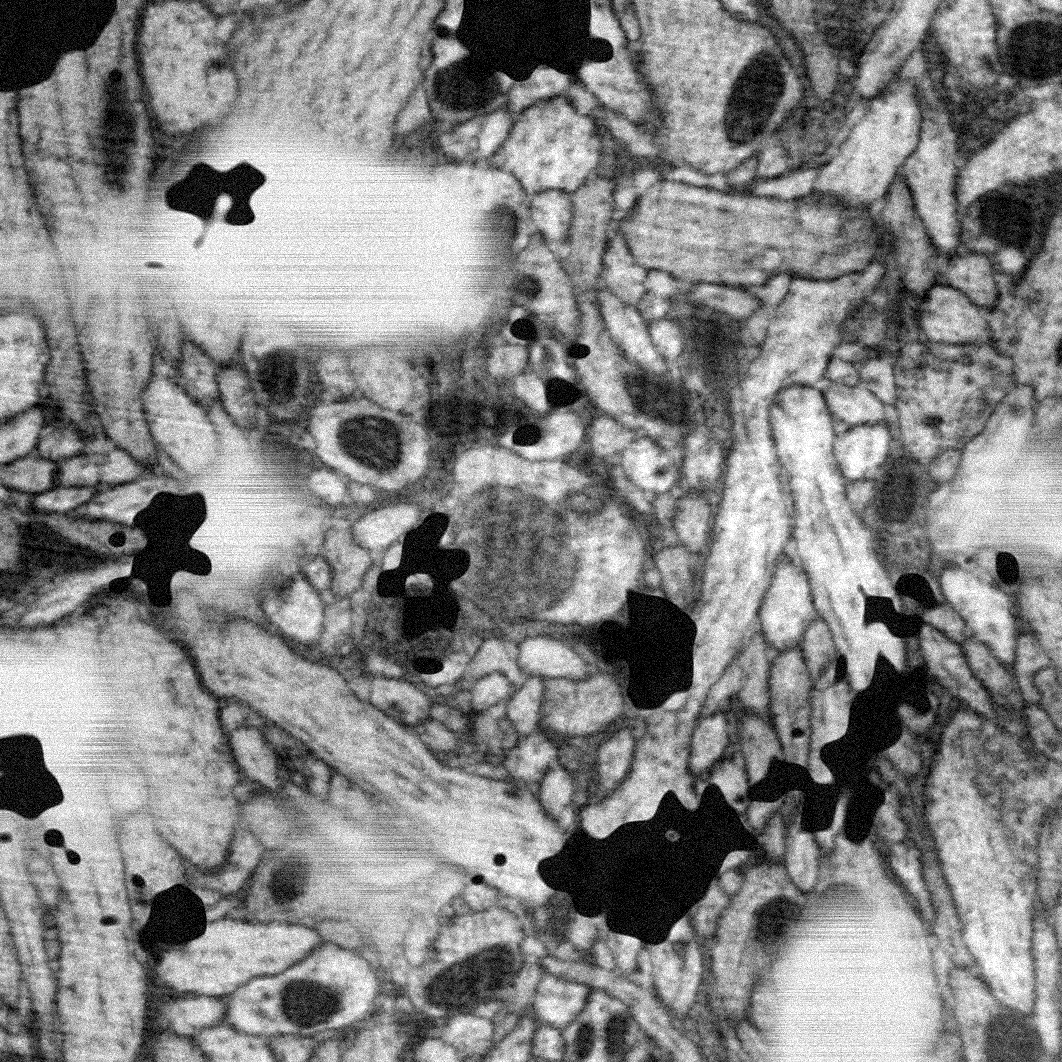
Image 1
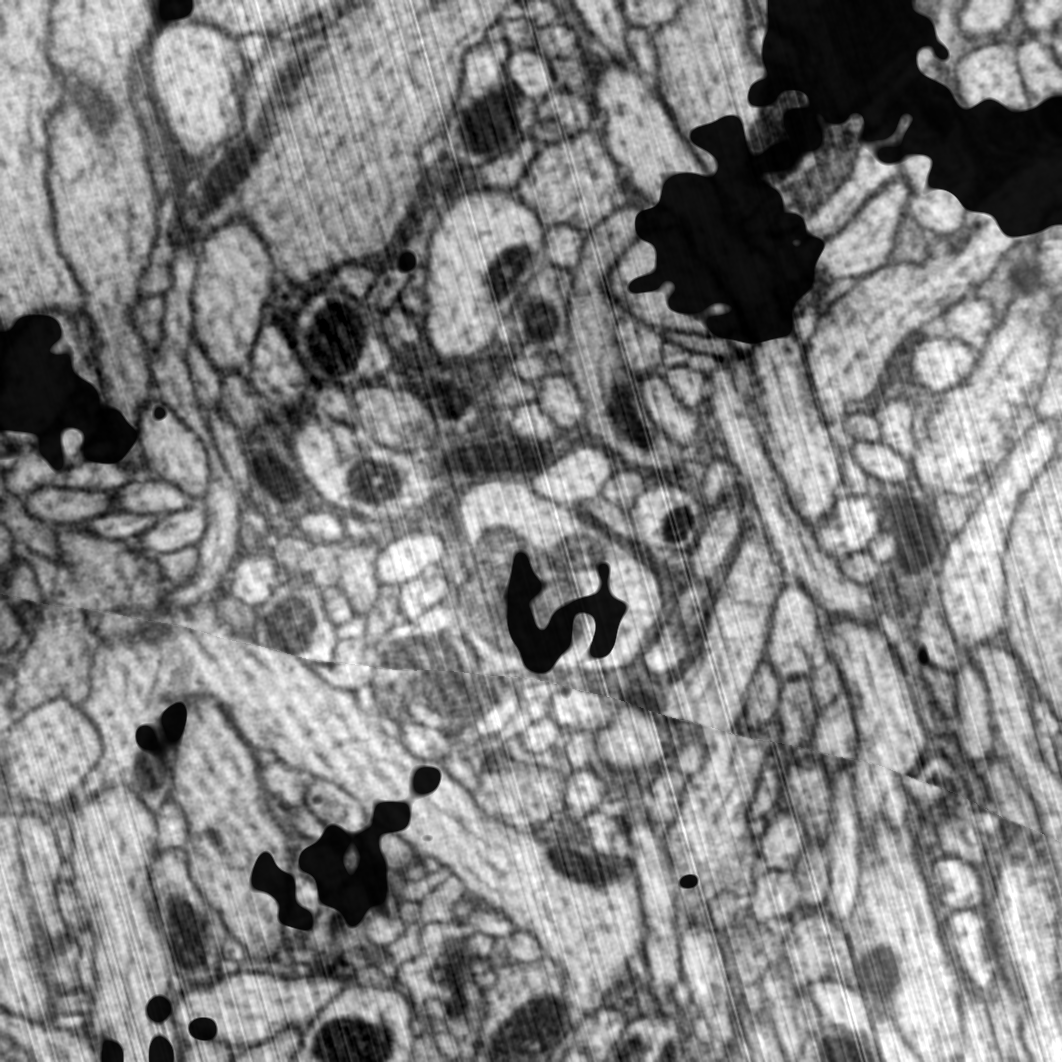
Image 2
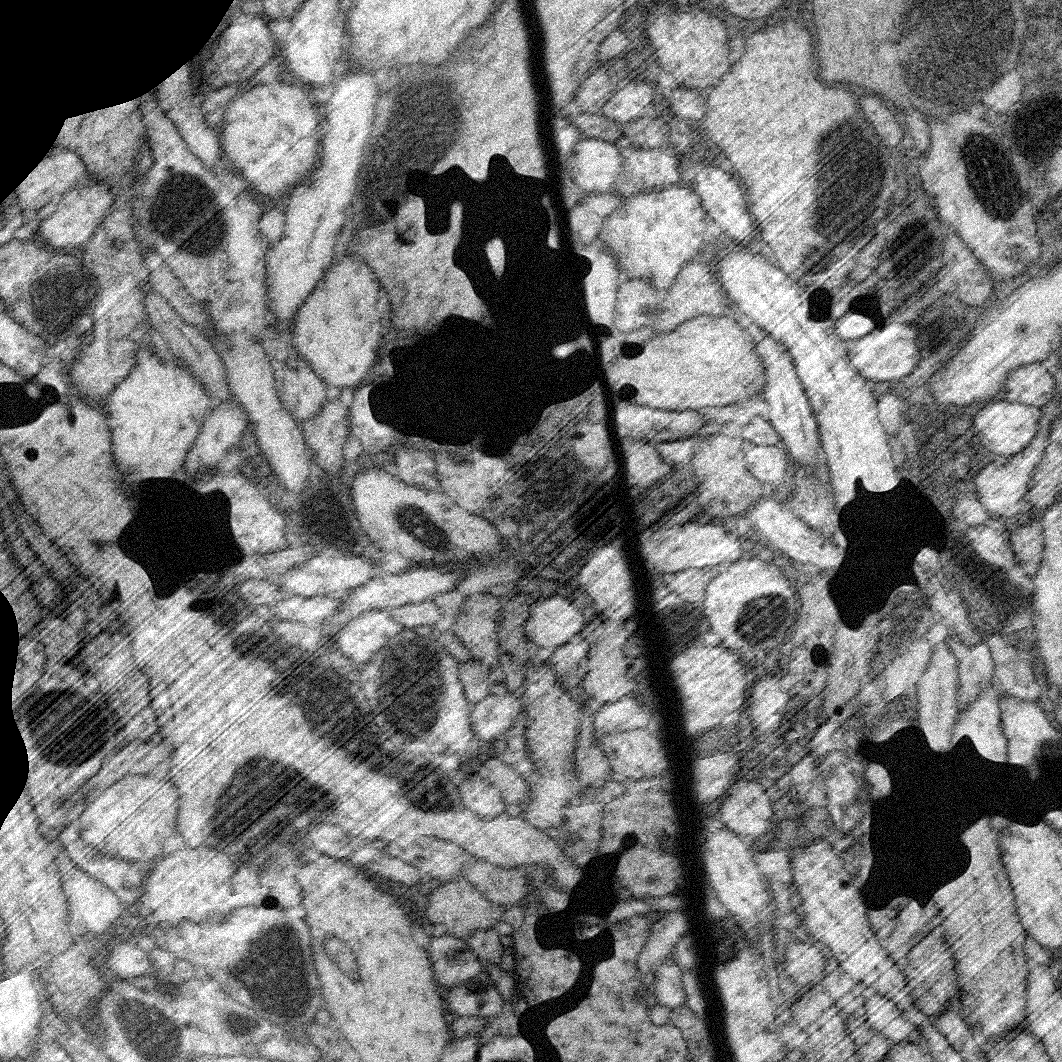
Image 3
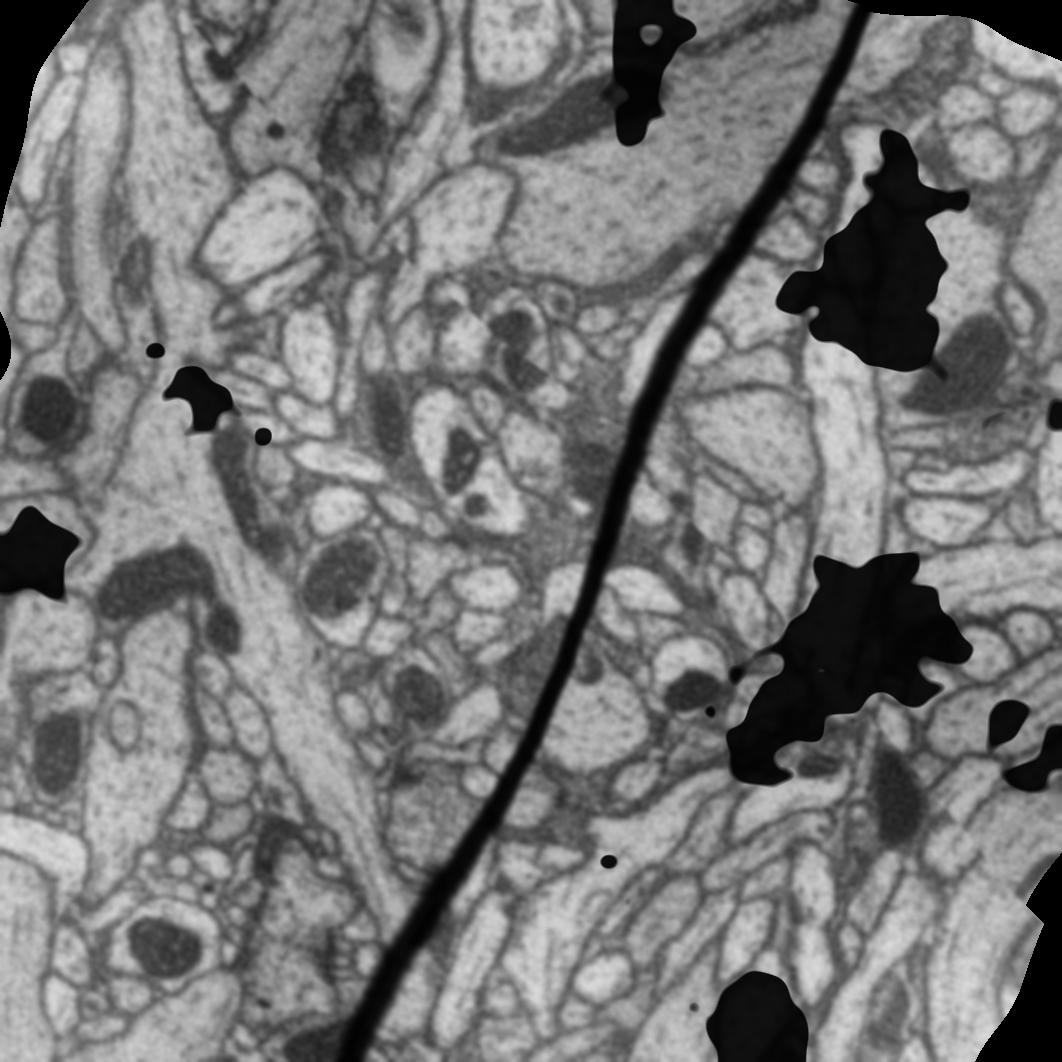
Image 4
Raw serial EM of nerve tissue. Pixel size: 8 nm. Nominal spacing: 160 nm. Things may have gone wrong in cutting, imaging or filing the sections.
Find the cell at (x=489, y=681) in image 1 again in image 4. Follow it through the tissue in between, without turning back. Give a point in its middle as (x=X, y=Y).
(x=479, y=781)

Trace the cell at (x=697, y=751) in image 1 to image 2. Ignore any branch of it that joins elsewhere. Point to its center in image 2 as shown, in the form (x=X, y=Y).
(x=769, y=791)

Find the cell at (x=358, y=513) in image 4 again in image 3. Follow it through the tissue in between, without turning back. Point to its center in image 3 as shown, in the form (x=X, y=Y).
(x=362, y=636)

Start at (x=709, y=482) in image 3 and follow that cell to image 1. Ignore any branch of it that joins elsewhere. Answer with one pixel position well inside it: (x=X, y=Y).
(x=624, y=279)

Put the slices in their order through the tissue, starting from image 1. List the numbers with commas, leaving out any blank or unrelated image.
1, 2, 4, 3

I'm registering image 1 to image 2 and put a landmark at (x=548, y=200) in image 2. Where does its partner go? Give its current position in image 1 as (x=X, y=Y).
(x=533, y=147)

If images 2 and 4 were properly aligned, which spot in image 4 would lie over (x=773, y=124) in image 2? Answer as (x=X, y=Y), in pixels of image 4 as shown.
(x=951, y=371)

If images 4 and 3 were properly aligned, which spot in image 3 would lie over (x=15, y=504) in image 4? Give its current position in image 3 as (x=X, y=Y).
(x=87, y=825)

